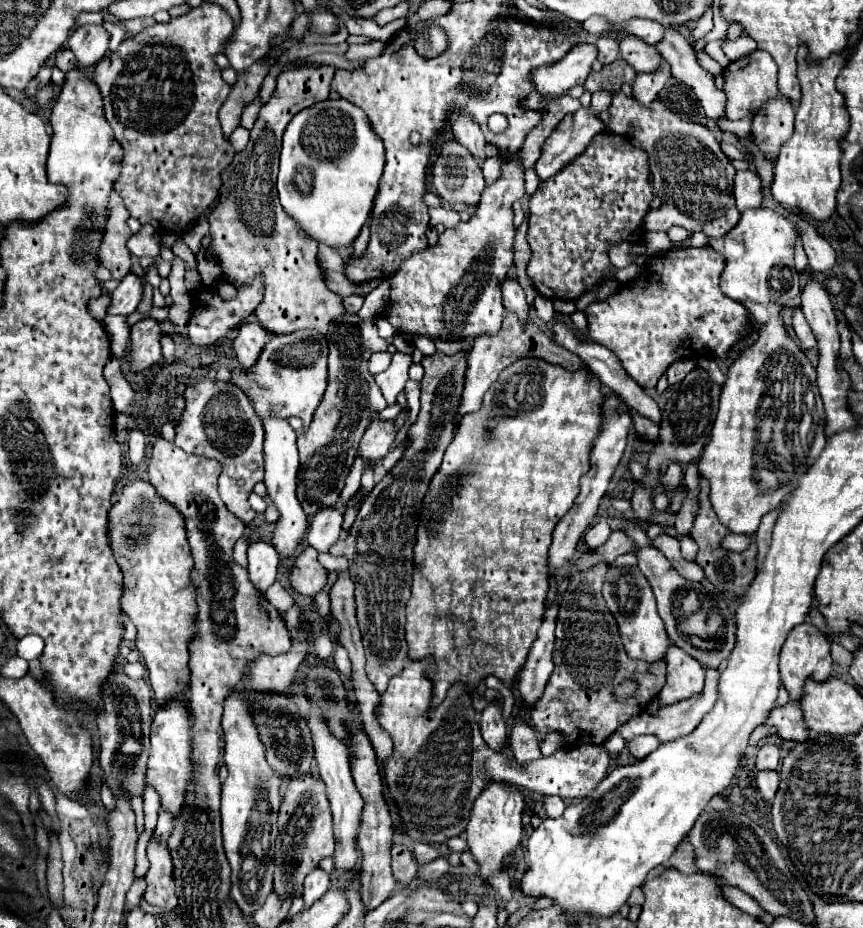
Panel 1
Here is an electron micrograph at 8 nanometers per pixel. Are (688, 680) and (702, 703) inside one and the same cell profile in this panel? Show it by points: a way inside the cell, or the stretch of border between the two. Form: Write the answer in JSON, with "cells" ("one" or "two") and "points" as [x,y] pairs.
{"cells":"two","points":[[662,706],[667,706],[676,702],[681,702],[686,698],[691,698],[692,696],[701,693],[705,684],[705,667]]}

